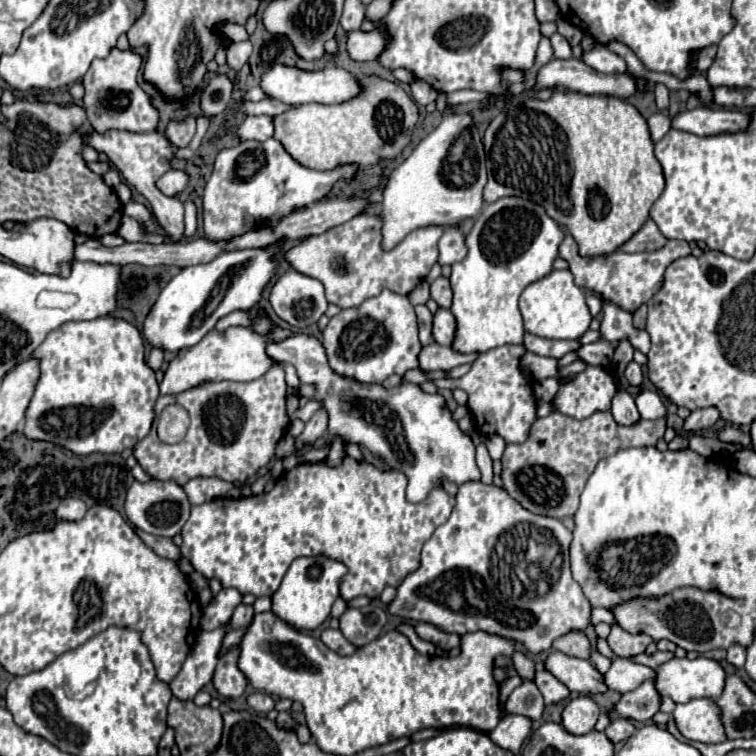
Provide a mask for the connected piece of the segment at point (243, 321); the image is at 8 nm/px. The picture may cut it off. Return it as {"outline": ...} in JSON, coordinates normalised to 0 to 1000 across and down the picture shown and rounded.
{"outline":[[[332,410],[329,413],[306,413],[303,418],[298,418],[298,421],[290,423],[287,437],[298,437],[303,431],[327,431],[327,429],[332,429],[329,426],[329,415],[332,415]]]}

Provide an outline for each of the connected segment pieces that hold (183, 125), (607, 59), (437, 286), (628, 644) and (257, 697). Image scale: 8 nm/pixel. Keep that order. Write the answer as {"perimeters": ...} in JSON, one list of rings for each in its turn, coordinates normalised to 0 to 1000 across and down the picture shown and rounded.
{"perimeters":[[[[245,153],[239,159],[226,159],[218,169],[218,180],[231,190],[231,193],[247,193],[253,183],[258,180],[258,156]]],[[[787,58],[779,69],[771,69],[771,82],[798,98],[827,98],[829,95],[827,79],[816,74],[813,69],[803,66],[798,58]]],[[[578,368],[573,376],[570,376],[570,394],[581,402],[581,407],[594,407],[597,405],[597,378],[594,378],[594,370],[591,368]]],[[[816,825],[808,828],[808,839],[803,844],[803,852],[808,854],[808,860],[821,870],[851,865],[858,849],[861,849],[861,841],[856,841],[856,839],[832,839],[824,831],[819,831]]],[[[348,915],[332,918],[332,921],[327,923],[327,931],[329,931],[337,942],[343,942],[343,944],[353,944],[353,942],[358,942],[361,934],[364,934],[361,923],[358,923],[356,918],[348,918]]]]}

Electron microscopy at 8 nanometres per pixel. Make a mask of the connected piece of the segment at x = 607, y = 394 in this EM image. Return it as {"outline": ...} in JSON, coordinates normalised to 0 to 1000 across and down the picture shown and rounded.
{"outline":[[[776,484],[739,511],[731,526],[731,540],[755,553],[779,553],[787,545],[808,542],[813,519],[816,508],[808,487]]]}

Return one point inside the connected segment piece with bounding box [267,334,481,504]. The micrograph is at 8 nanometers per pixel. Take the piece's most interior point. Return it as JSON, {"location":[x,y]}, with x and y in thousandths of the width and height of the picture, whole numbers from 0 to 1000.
{"location":[545,570]}

